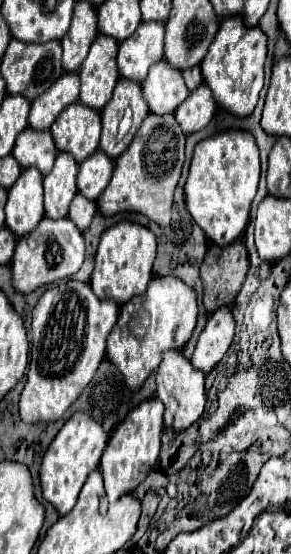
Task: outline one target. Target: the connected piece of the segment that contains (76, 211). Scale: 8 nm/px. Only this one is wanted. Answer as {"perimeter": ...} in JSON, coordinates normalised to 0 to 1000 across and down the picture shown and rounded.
{"perimeter":[[[265,347],[258,357],[244,361],[237,397],[258,401],[258,408],[271,408],[271,415],[292,415],[292,412],[306,412],[326,383],[333,383],[333,368],[320,361],[292,357],[278,347]]]}

